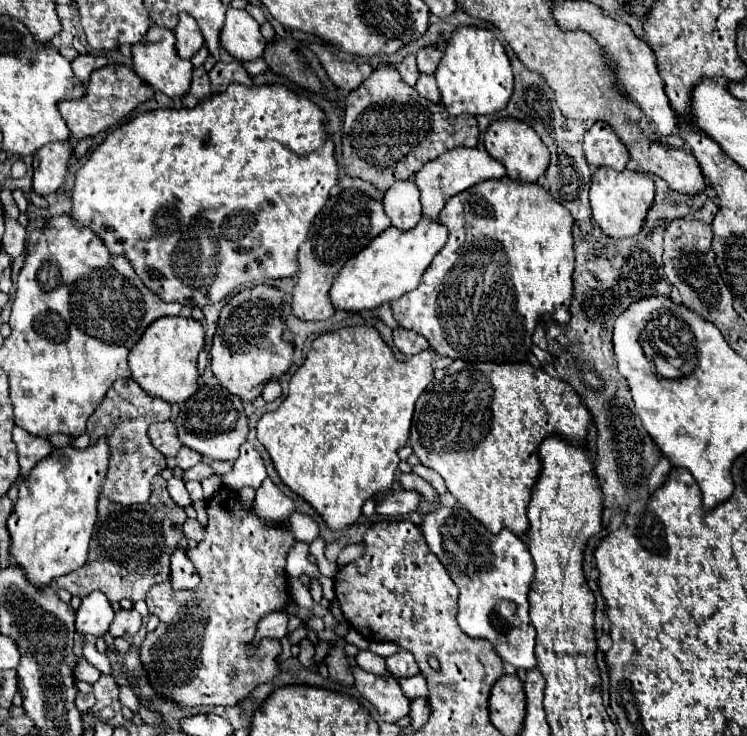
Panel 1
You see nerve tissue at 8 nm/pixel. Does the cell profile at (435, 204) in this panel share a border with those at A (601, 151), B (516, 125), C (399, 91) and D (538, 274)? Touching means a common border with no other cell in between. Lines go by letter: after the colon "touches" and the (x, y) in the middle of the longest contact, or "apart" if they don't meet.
A: apart
B: touches (495, 158)
C: touches (447, 151)
D: touches (468, 188)

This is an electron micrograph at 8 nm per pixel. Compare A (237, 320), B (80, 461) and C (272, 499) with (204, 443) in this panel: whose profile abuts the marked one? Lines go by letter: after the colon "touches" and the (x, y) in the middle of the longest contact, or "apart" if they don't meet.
A: touches (229, 391)
B: apart
C: apart

